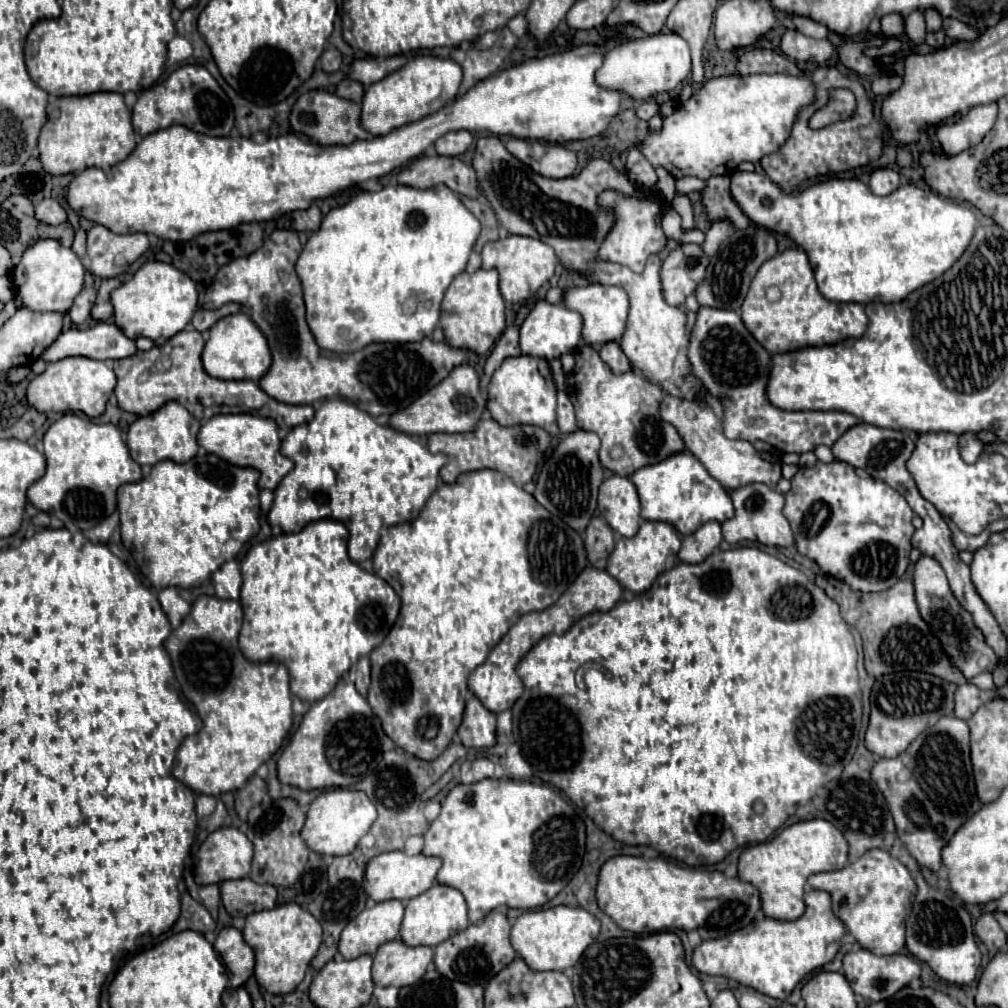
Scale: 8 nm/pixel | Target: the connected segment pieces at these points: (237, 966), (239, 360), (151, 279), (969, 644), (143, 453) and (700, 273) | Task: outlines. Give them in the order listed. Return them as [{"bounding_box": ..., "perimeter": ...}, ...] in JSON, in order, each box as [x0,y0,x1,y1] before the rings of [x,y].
[{"bounding_box":[213,926,255,988],"perimeter":[[[233,926],[223,928],[213,946],[229,970],[231,988],[243,986],[255,968],[255,954],[253,948],[243,940],[243,932]]]},{"bounding_box":[201,312,271,382],"perimeter":[[[245,312],[219,318],[211,326],[201,360],[203,360],[205,372],[221,380],[255,380],[257,382],[271,366],[271,354],[269,354],[265,336]]]},{"bounding_box":[111,262,199,342],"perimeter":[[[145,262],[131,280],[123,282],[111,292],[115,308],[115,324],[123,330],[127,338],[149,338],[159,342],[161,338],[169,340],[173,334],[181,332],[197,312],[199,292],[195,282],[173,264],[165,262]]]},{"bounding_box":[913,556,999,678],"perimeter":[[[921,556],[915,564],[913,584],[915,584],[915,598],[919,604],[919,612],[925,618],[925,622],[929,622],[929,626],[933,628],[937,638],[941,638],[945,652],[953,658],[953,664],[957,668],[961,668],[967,678],[973,678],[985,670],[993,672],[999,664],[999,658],[985,644],[983,634],[975,628],[973,620],[971,620],[971,614],[963,606],[959,606],[959,602],[955,600],[953,592],[949,590],[949,584],[947,584],[941,564],[931,556]]]},{"bounding_box":[127,402,199,466],"perimeter":[[[167,402],[157,412],[149,416],[137,418],[127,432],[127,446],[131,458],[141,466],[153,466],[165,458],[173,458],[173,462],[187,462],[199,450],[197,434],[199,434],[199,420],[179,402]]]},{"bounding_box":[661,244,709,306],"perimeter":[[[679,244],[667,256],[661,266],[661,282],[665,300],[671,306],[683,306],[689,294],[695,294],[697,286],[705,280],[709,256],[697,244]]]}]

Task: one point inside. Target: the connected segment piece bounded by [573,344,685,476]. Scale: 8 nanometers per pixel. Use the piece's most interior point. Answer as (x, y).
(623, 409)

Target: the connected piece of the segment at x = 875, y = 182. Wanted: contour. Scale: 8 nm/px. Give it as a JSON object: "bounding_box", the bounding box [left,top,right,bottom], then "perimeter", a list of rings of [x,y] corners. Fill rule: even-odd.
{"bounding_box":[869,168,899,196],"perimeter":[[[881,168],[881,170],[875,170],[871,174],[871,182],[869,182],[869,188],[873,190],[873,194],[877,196],[887,196],[891,192],[895,192],[899,188],[899,174],[891,168]]]}

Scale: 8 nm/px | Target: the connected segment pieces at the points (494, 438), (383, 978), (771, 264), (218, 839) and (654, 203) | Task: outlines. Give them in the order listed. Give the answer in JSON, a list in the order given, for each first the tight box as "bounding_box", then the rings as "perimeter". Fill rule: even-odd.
[{"bounding_box":[429,418,551,486],"perimeter":[[[481,418],[477,428],[465,434],[431,434],[429,436],[429,450],[443,452],[449,456],[449,464],[441,468],[443,482],[455,482],[459,474],[473,472],[473,470],[497,470],[509,476],[517,486],[525,486],[533,480],[537,472],[537,464],[543,452],[549,448],[551,436],[539,426],[523,424],[523,426],[501,426],[493,418]]]},{"bounding_box":[373,940,433,986],"perimeter":[[[403,940],[385,942],[373,956],[375,986],[409,986],[419,982],[433,962],[431,946],[407,946]]]},{"bounding_box":[741,248,867,354],"perimeter":[[[787,248],[761,266],[741,306],[741,318],[745,328],[761,346],[765,346],[765,350],[769,350],[769,354],[833,344],[845,338],[859,338],[867,328],[863,304],[831,302],[819,292],[809,256],[803,248]],[[777,290],[781,290],[781,298],[773,302]]]},{"bounding_box":[195,828,253,884],"perimeter":[[[219,828],[207,836],[199,848],[199,860],[195,866],[197,884],[221,884],[225,880],[247,878],[253,860],[253,842],[237,828]]]},{"bounding_box":[597,190,669,272],"perimeter":[[[605,190],[605,192],[601,192],[597,202],[599,202],[599,206],[603,210],[609,210],[613,214],[613,218],[615,218],[613,228],[607,232],[603,244],[601,244],[601,248],[597,252],[597,260],[625,264],[633,272],[641,272],[651,254],[659,254],[659,252],[663,252],[667,248],[669,238],[665,236],[665,232],[661,228],[665,204],[659,198],[627,196],[627,194],[617,192],[617,190]]]}]

